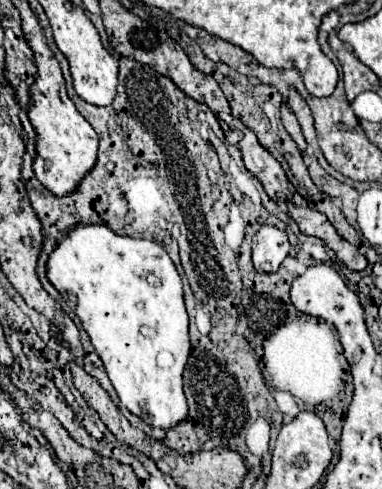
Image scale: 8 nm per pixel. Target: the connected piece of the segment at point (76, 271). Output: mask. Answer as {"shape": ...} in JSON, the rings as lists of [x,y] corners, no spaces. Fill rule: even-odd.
{"shape":[[[102,222],[76,224],[50,252],[46,276],[80,318],[82,328],[96,348],[96,354],[104,362],[120,402],[132,414],[144,418],[150,426],[170,428],[184,420],[188,414],[188,404],[182,392],[182,370],[190,356],[188,314],[184,308],[180,274],[166,250],[150,240],[120,236]],[[150,276],[156,276],[158,282],[150,282]]]}

